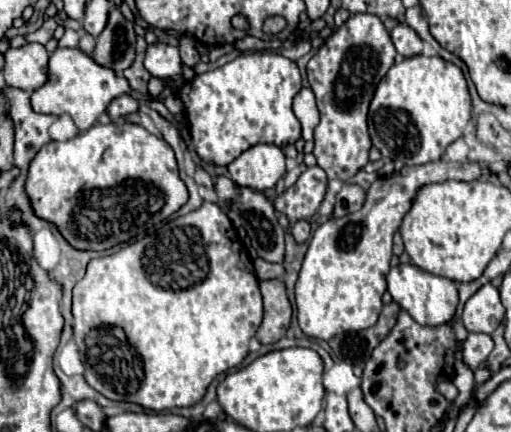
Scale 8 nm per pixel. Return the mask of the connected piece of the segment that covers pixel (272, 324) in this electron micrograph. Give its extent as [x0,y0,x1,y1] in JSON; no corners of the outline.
[255,280,291,344]

